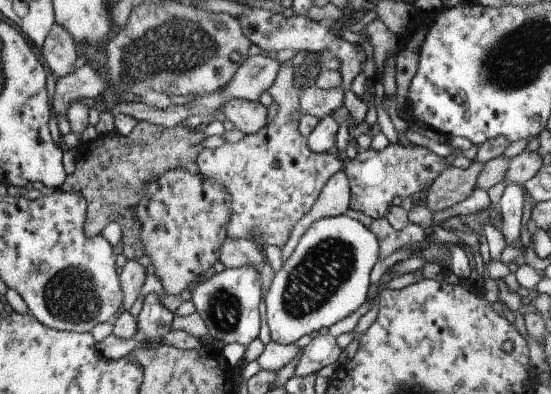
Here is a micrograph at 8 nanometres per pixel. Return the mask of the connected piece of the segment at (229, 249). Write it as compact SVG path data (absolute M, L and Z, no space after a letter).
M226 238L222 244L222 258L220 266L222 268L242 268L242 266L252 266L256 272L264 266L264 254L262 248L256 246L250 240L232 240Z

